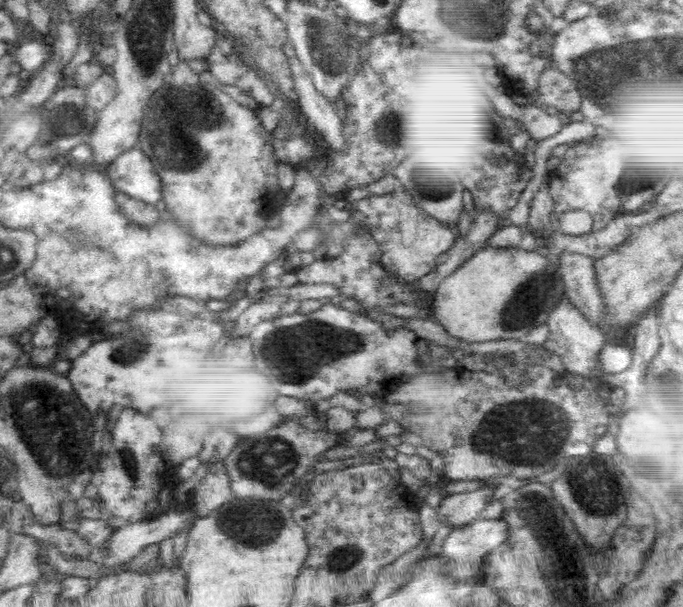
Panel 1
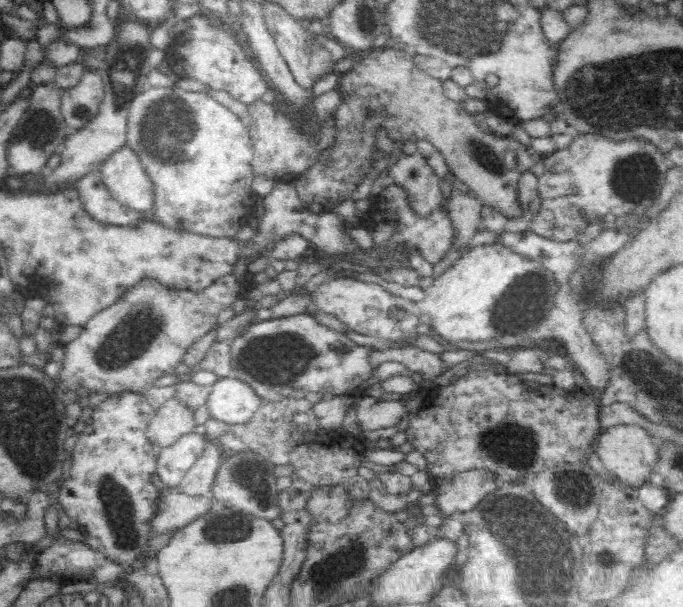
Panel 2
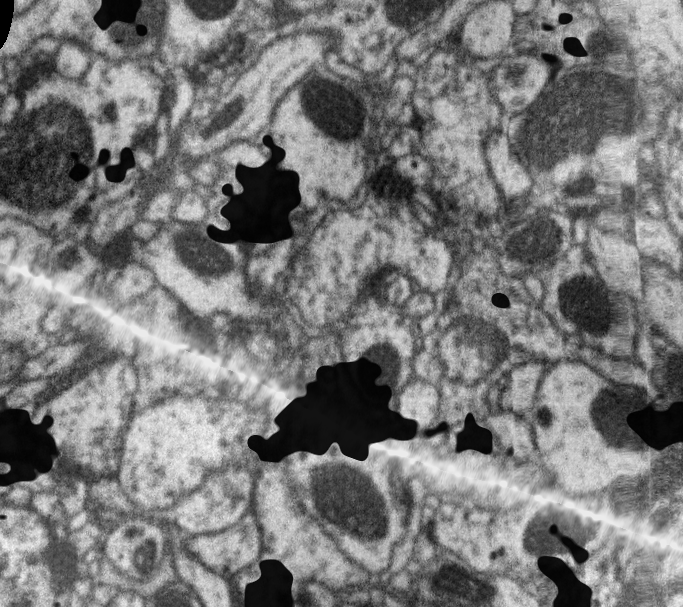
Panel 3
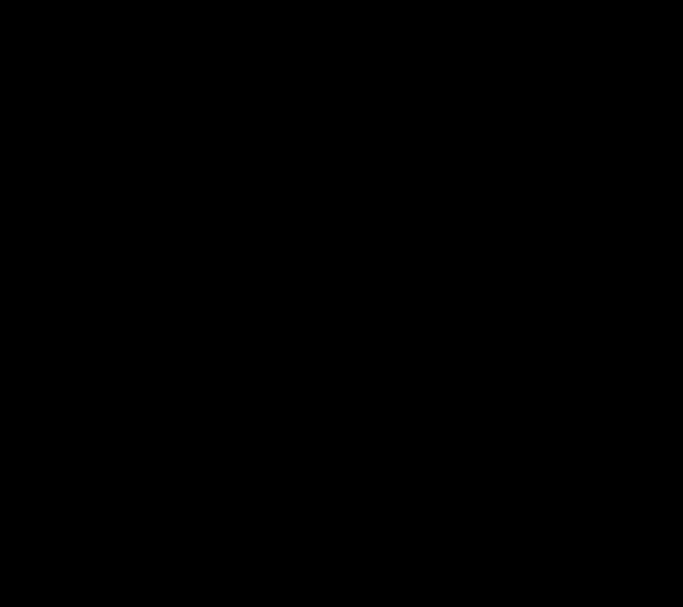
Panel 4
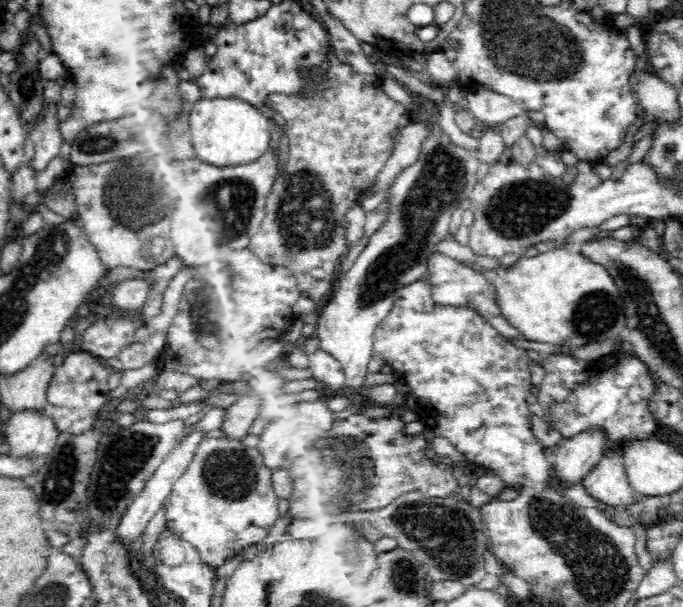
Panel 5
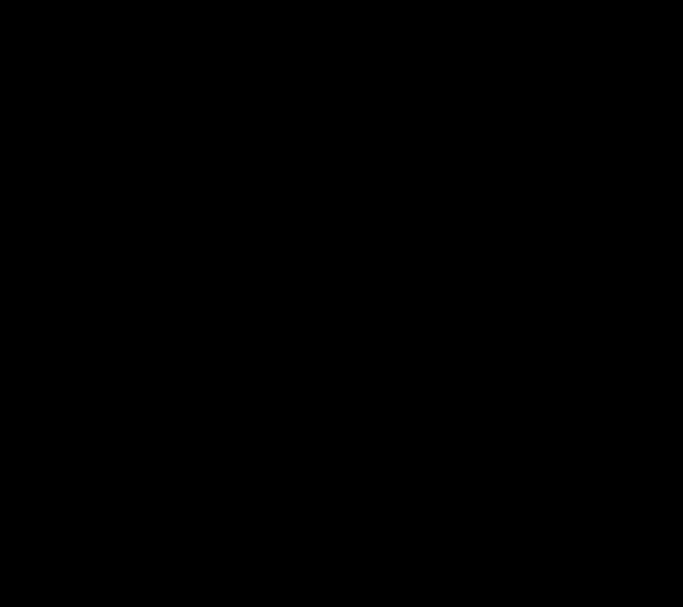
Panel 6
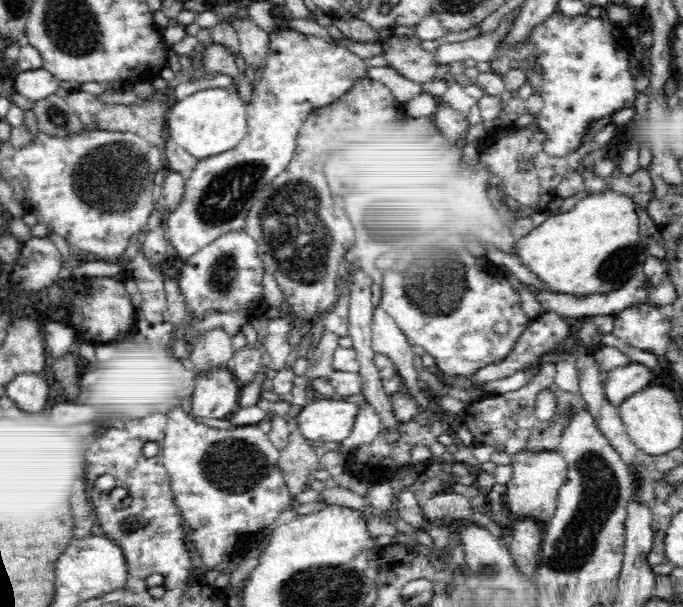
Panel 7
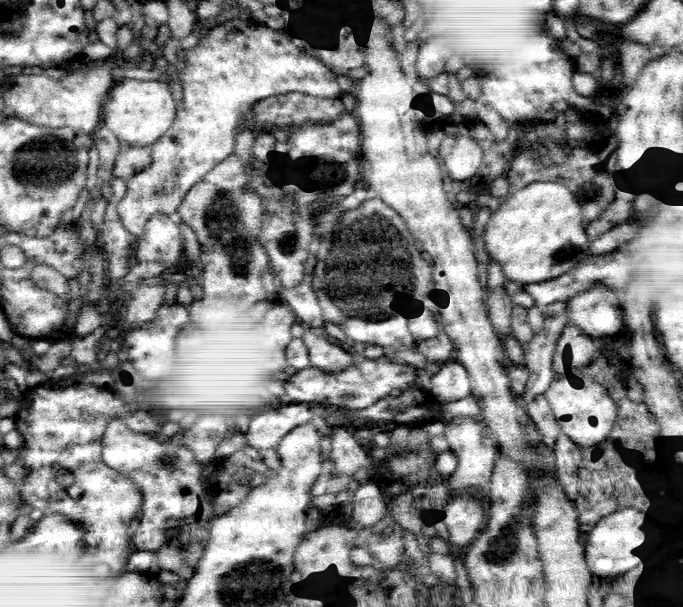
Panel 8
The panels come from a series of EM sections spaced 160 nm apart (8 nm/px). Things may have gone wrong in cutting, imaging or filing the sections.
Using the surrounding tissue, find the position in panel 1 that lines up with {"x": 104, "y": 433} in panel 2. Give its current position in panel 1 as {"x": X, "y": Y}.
{"x": 128, "y": 424}

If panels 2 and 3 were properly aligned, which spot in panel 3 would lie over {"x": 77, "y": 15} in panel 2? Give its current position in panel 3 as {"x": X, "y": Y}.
{"x": 50, "y": 557}

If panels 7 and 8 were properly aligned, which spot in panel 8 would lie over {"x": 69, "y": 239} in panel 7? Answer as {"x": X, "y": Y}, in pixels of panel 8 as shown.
{"x": 3, "y": 233}

